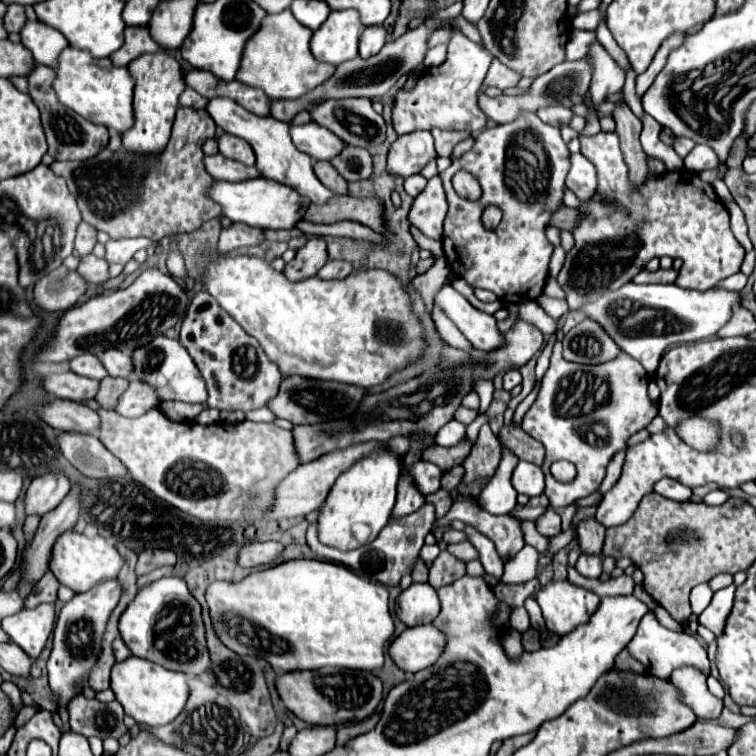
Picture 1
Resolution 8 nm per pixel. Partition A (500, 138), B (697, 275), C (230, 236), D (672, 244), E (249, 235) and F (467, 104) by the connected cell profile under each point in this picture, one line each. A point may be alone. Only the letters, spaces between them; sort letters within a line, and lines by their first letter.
A
B D
C E
F

